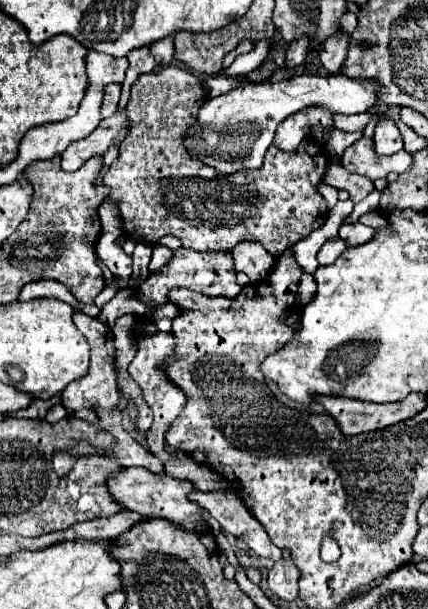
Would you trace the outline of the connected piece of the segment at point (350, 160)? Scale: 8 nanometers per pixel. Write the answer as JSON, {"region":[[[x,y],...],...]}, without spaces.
{"region":[[[364,136],[344,150],[342,166],[352,174],[378,180],[378,178],[386,178],[390,172],[402,174],[406,168],[410,168],[412,154],[408,154],[406,150],[400,150],[392,156],[376,156],[372,138]]]}

